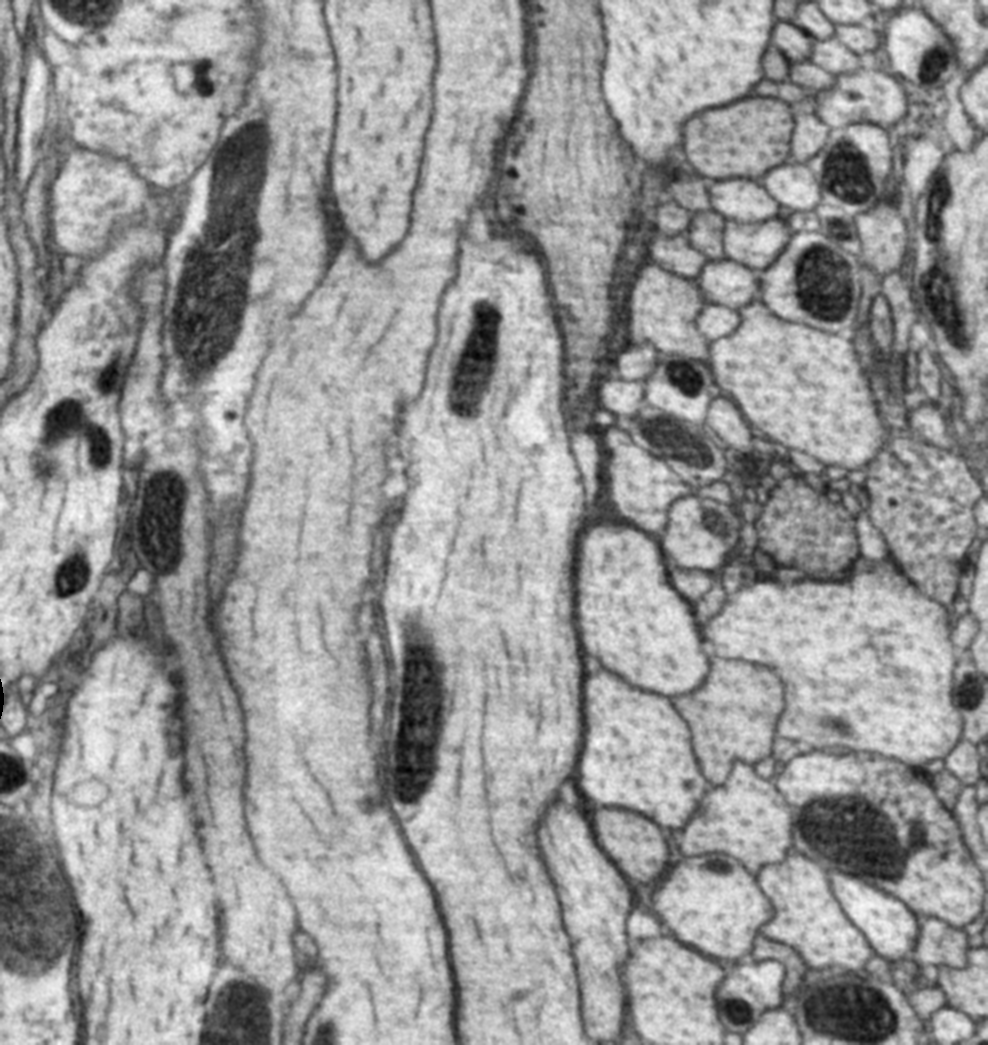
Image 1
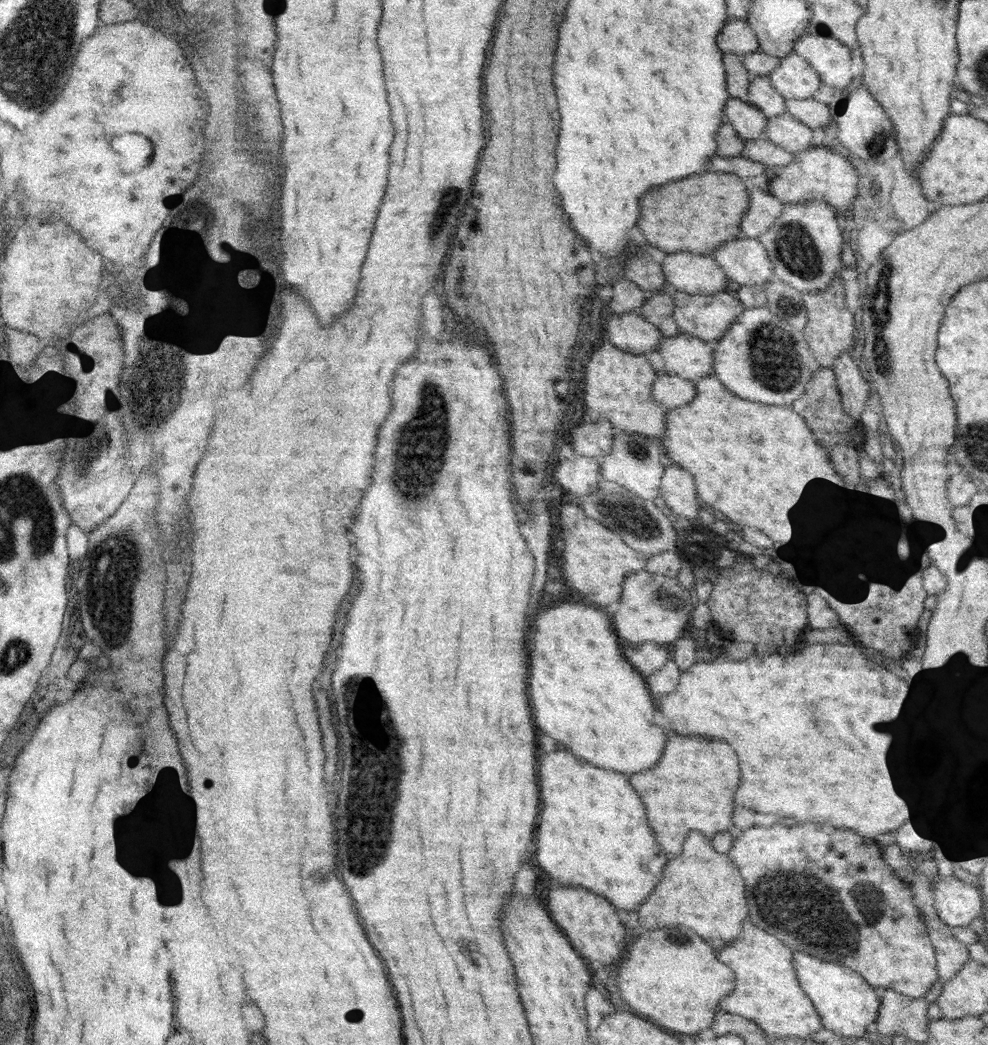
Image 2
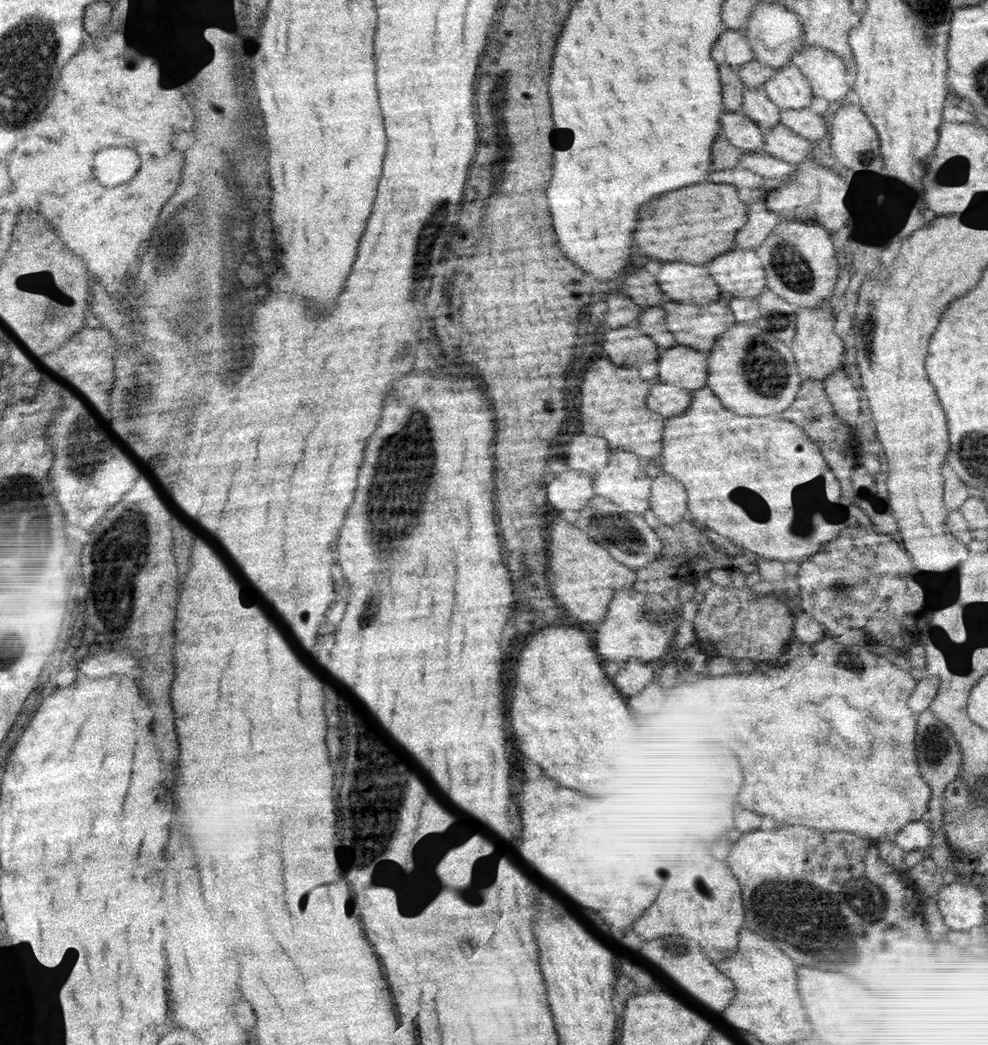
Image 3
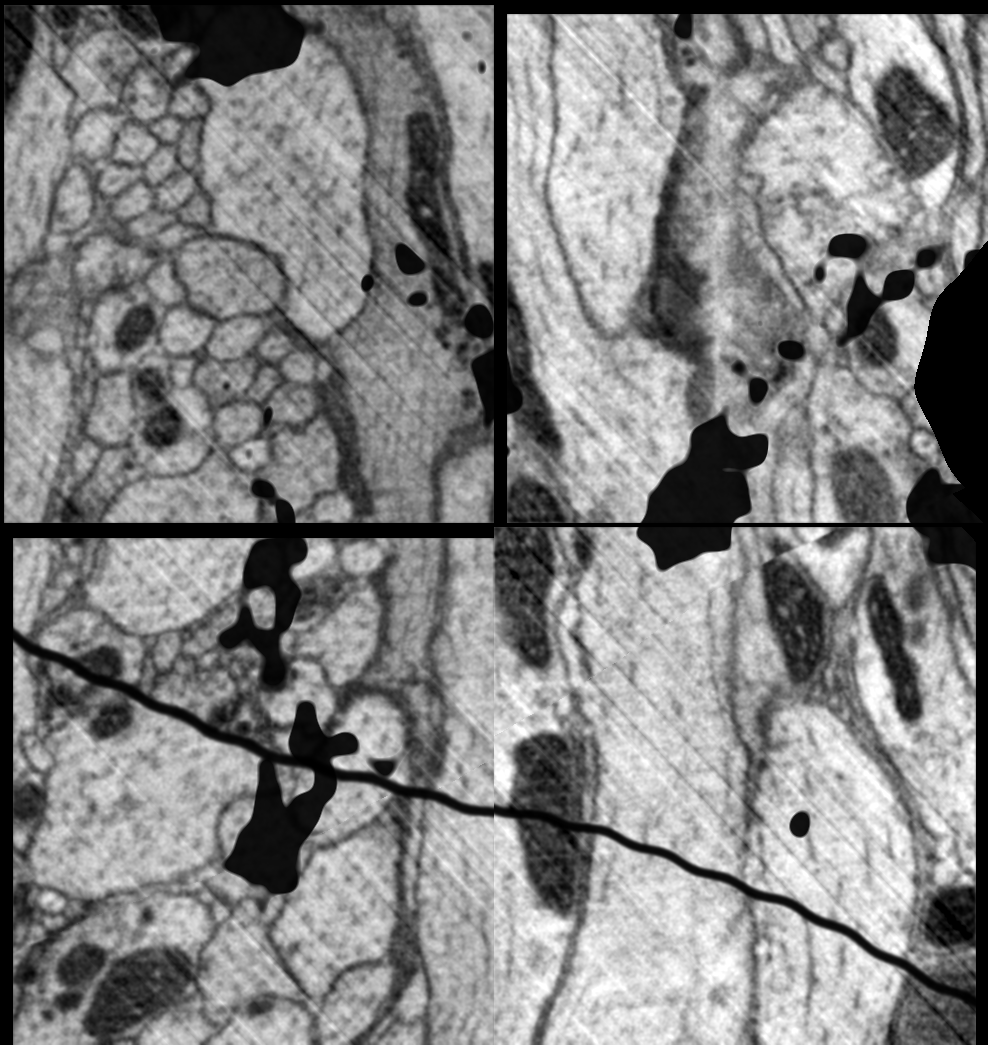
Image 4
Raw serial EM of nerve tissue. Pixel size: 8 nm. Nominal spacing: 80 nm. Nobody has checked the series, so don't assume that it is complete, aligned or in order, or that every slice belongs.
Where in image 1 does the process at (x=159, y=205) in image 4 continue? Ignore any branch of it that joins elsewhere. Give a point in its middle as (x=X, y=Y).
(x=796, y=43)

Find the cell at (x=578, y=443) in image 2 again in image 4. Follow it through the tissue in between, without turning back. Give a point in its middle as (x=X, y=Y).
(x=333, y=511)

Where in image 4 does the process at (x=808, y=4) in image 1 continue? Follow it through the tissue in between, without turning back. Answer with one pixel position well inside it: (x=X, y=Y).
(x=160, y=164)

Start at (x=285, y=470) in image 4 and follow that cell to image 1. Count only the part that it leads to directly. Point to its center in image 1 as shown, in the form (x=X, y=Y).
(x=665, y=308)

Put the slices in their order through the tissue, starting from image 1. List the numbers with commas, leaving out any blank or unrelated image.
1, 2, 3, 4

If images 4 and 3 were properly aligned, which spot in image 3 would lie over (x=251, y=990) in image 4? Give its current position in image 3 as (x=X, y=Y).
(x=689, y=930)

